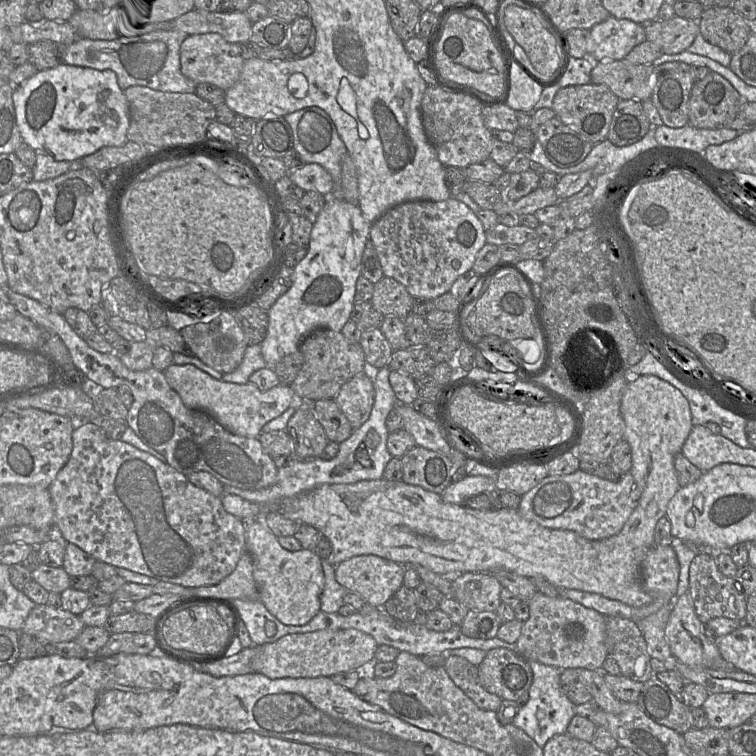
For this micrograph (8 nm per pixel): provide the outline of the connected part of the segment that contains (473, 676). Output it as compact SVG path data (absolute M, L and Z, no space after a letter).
M449 656L445 658L444 669L447 674L480 709L497 711L502 699L482 686L479 680L478 667L460 656Z

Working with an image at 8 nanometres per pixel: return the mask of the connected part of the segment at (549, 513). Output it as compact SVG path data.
M581 469L567 475L548 475L521 496L518 511L543 527L571 530L586 539L600 540L617 534L632 514L634 508L630 494L634 484L630 471L617 481L600 478Z

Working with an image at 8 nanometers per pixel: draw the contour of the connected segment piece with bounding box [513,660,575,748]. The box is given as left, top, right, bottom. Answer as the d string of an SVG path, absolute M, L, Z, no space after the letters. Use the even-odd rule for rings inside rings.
M534 660L529 661L529 664L533 681L528 690L528 700L520 707L513 724L543 748L553 736L567 732L568 725L575 715L575 705L560 688L561 669Z

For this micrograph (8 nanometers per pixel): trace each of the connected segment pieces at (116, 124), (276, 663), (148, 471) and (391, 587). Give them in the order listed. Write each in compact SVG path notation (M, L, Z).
M62 62L54 68L39 70L34 76L29 78L24 83L21 83L19 86L14 86L12 98L16 115L16 123L21 138L23 142L28 144L36 151L36 155L48 154L57 161L76 160L93 154L102 147L121 146L128 141L127 131L130 124L129 105L125 96L125 90L120 87L117 75L112 69L98 70L90 67L68 65Z
M354 628L287 634L275 642L256 646L251 670L272 679L331 677L352 670L366 671L374 662L377 648L371 635Z
M92 422L76 423L72 432L72 443L73 447L67 463L60 469L49 486L54 508L54 535L56 533L63 541L77 545L96 560L144 574L159 581L185 587L215 585L233 572L245 549L246 523L228 513L221 503L221 498L195 486L187 479L186 475L151 454L121 440L106 437L102 430Z
M375 555L354 556L335 570L336 581L360 595L367 605L383 608L403 585L405 566Z

